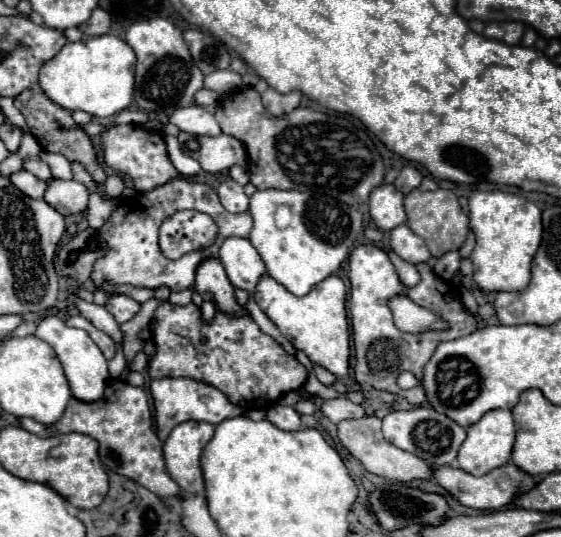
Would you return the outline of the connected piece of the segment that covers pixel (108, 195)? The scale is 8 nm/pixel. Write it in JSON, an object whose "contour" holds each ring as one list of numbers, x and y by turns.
{"contour":[[109,176,103,186,105,186,105,196,103,198,105,200,115,200,123,192,123,178,121,176]]}

